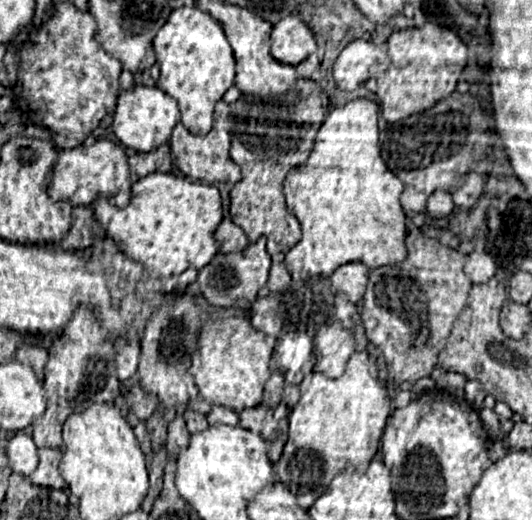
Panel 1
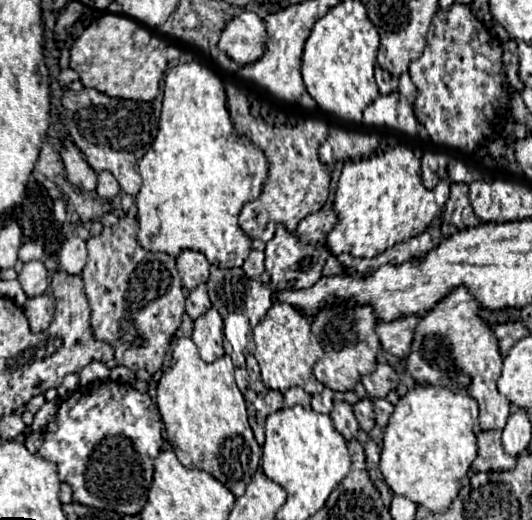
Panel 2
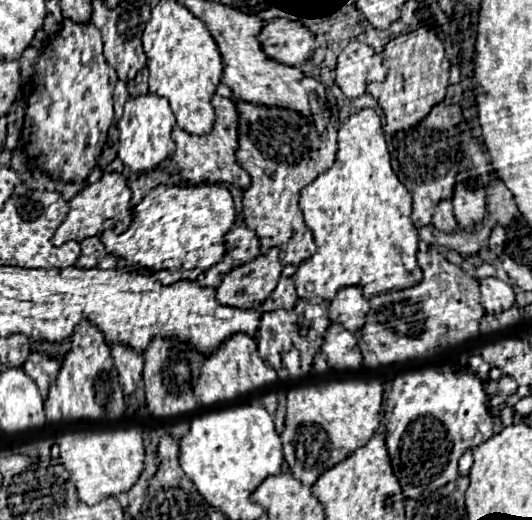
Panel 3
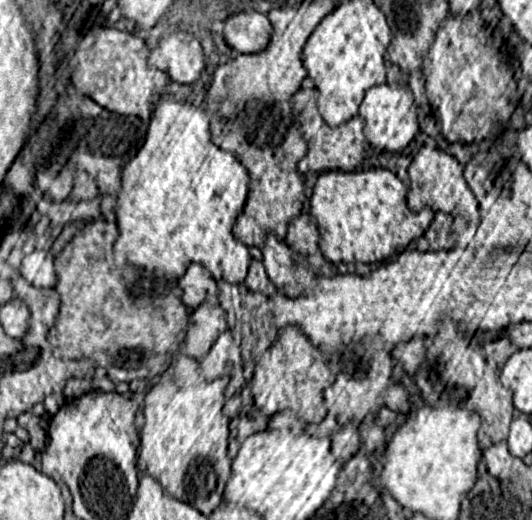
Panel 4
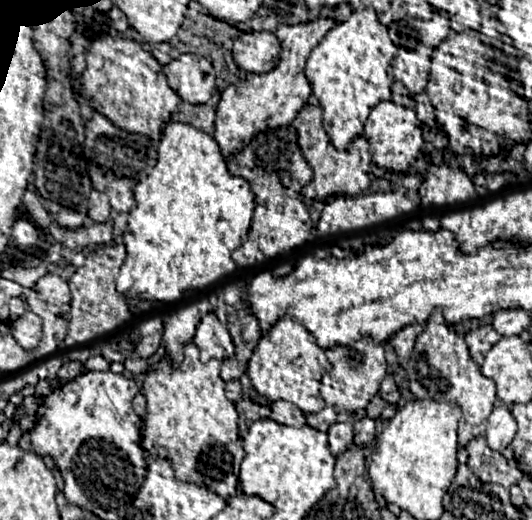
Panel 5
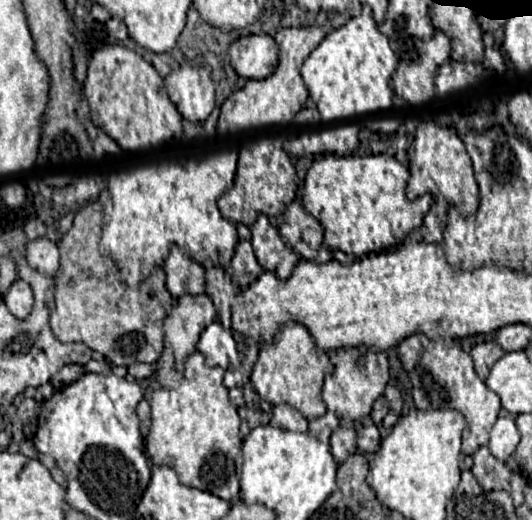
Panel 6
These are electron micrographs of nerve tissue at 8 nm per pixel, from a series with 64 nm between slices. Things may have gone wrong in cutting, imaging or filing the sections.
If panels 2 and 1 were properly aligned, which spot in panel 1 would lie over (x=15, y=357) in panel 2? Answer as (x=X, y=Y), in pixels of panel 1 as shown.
(x=531, y=362)

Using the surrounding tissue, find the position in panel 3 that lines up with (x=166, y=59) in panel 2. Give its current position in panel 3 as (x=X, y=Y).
(x=379, y=94)

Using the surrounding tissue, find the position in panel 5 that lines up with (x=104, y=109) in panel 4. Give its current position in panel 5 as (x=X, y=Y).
(x=114, y=124)

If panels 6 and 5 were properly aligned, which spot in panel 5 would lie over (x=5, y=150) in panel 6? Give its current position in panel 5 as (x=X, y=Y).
(x=4, y=138)

